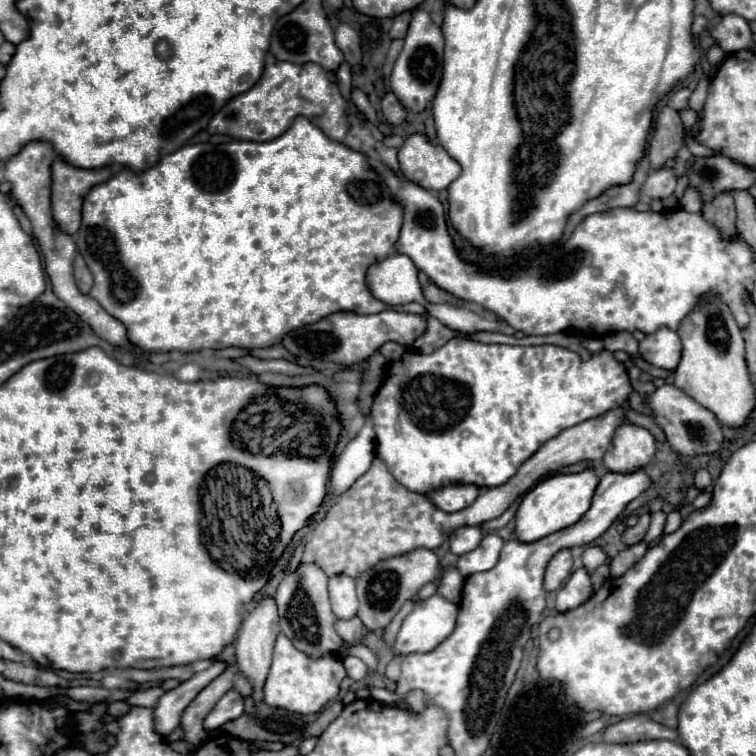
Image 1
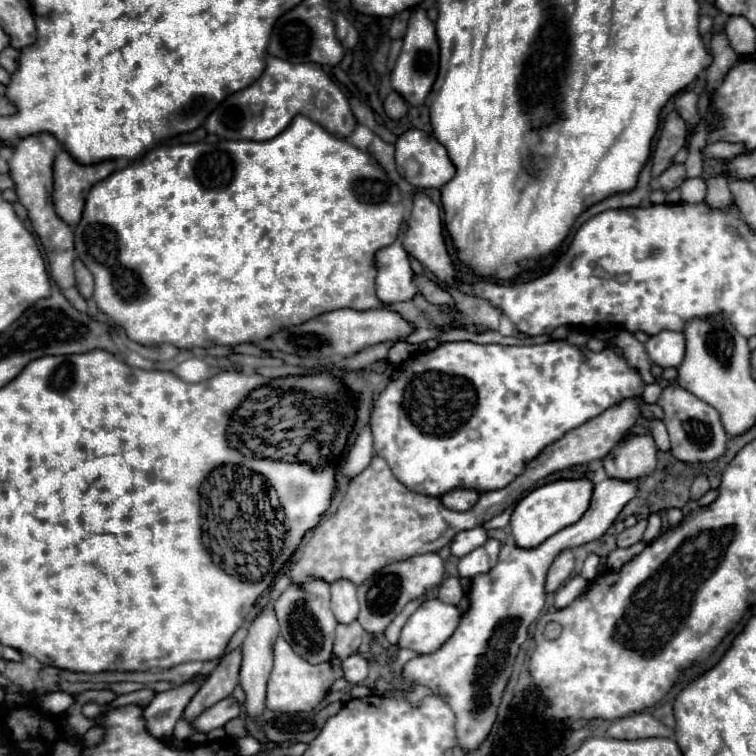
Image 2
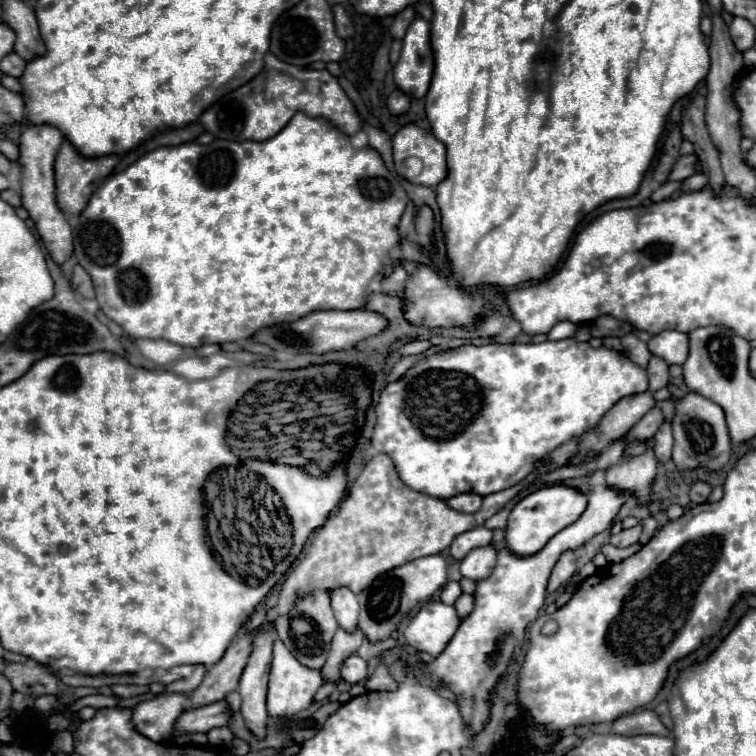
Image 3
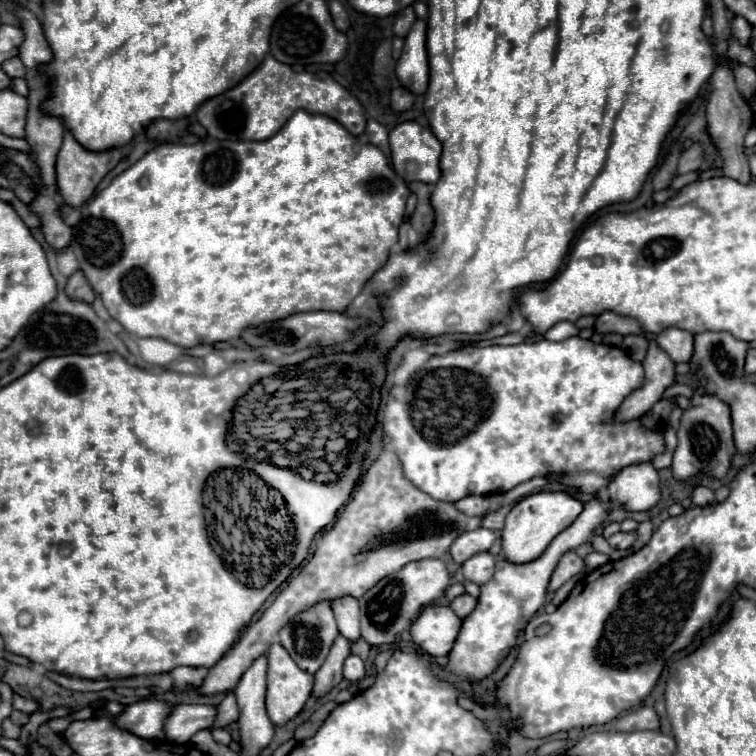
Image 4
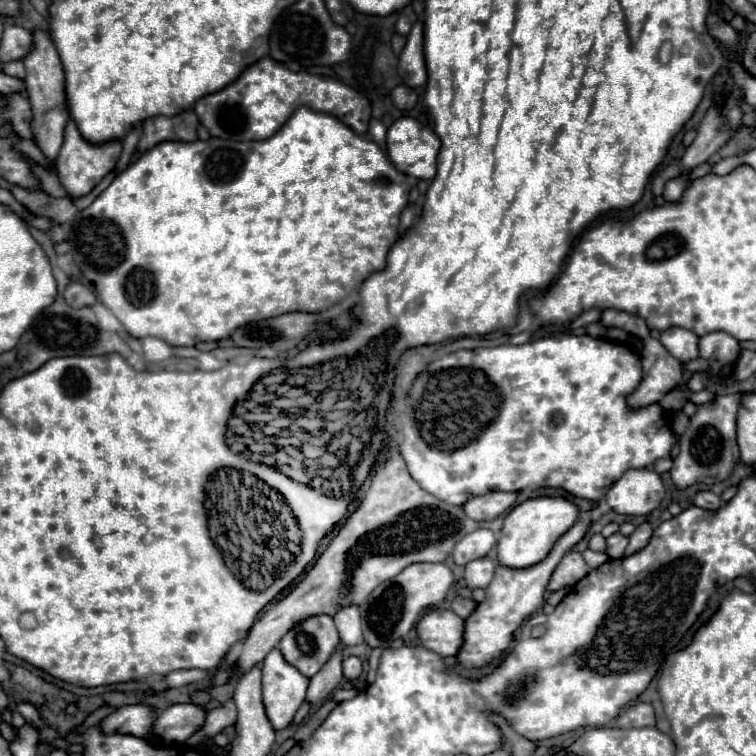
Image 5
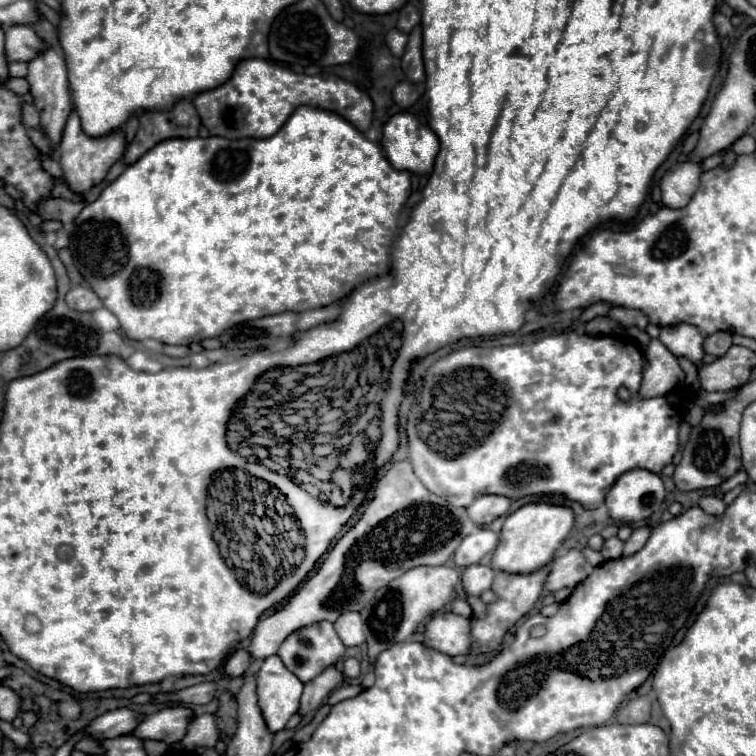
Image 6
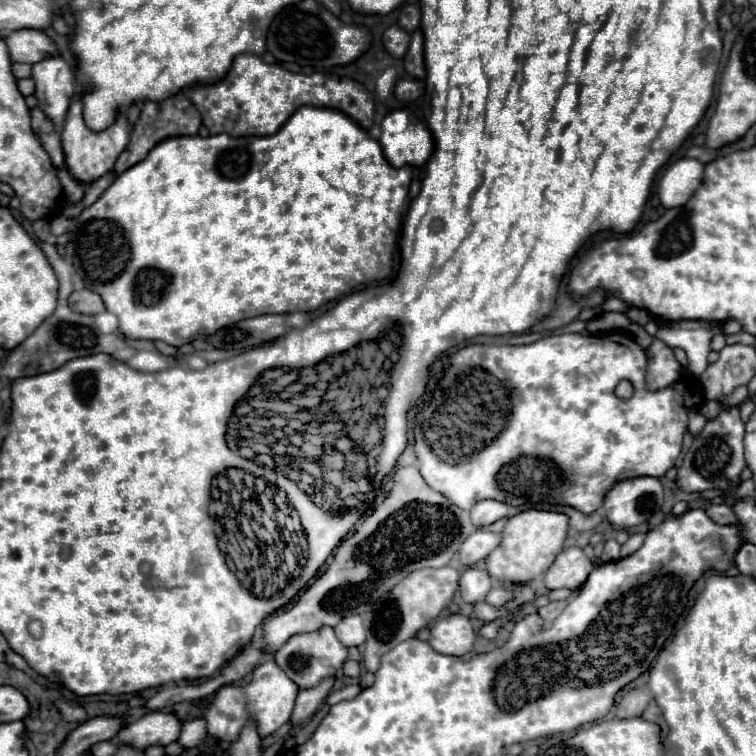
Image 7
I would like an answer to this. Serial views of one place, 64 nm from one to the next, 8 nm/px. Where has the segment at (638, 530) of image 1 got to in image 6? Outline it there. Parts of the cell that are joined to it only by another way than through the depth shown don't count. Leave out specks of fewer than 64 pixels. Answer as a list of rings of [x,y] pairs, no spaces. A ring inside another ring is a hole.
[[[612,536],[604,542],[604,548],[602,548],[602,556],[606,560],[612,560],[612,558],[620,558],[622,556],[622,548],[624,548],[624,542],[618,538],[618,536]]]

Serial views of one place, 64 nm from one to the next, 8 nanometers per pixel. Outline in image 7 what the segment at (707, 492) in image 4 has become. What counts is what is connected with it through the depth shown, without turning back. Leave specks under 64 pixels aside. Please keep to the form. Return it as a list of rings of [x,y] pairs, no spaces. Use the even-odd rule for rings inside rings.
[[[706,504],[704,510],[718,524],[732,524],[732,522],[736,522],[730,506],[726,506],[726,504]]]

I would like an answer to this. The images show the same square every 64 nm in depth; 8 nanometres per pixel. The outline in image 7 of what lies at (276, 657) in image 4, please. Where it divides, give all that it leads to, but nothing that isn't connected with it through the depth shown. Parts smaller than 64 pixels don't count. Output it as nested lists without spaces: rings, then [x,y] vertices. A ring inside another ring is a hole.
[[[266,660],[264,664],[260,664],[254,670],[252,682],[248,686],[242,686],[242,688],[238,688],[238,686],[222,686],[216,692],[216,696],[212,700],[212,706],[202,710],[202,718],[208,724],[208,732],[216,740],[234,742],[248,718],[254,718],[260,736],[266,738],[266,736],[274,734],[282,724],[286,724],[290,720],[298,692],[300,692],[300,688],[296,688],[296,682],[288,680],[288,676],[284,676],[284,670],[274,660]]]

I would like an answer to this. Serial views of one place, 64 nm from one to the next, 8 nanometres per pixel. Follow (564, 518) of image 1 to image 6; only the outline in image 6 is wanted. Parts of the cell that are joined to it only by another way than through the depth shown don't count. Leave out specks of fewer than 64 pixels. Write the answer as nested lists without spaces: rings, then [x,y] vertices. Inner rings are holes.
[[[532,502],[520,506],[516,512],[506,516],[506,522],[500,532],[500,544],[492,556],[492,568],[510,574],[528,574],[542,568],[554,558],[562,542],[570,536],[574,522],[574,510],[568,506],[546,502]]]

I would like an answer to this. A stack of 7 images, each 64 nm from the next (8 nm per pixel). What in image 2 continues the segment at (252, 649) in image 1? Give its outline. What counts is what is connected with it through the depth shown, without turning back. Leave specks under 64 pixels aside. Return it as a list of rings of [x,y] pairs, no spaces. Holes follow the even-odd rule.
[[[272,608],[260,612],[254,616],[254,620],[250,622],[248,626],[248,634],[240,646],[240,652],[242,652],[242,666],[240,666],[240,684],[246,692],[246,710],[248,714],[252,716],[258,716],[262,714],[264,710],[264,698],[266,698],[266,682],[268,682],[268,676],[270,676],[270,670],[272,670],[272,648],[274,648],[274,642],[278,638],[278,620],[276,620],[276,614]]]

